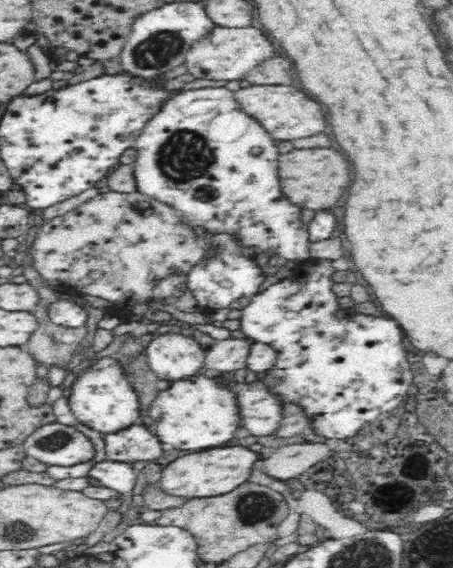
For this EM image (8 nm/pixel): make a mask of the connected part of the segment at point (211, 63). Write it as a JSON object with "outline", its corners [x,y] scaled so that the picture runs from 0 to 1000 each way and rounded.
{"outline":[[[472,48],[464,62],[435,69],[419,83],[408,100],[408,116],[433,139],[503,144],[517,139],[534,139],[543,129],[578,111],[583,104],[596,104],[609,97],[605,79],[578,62],[565,48],[534,48],[534,51],[499,51],[499,48]]]}

